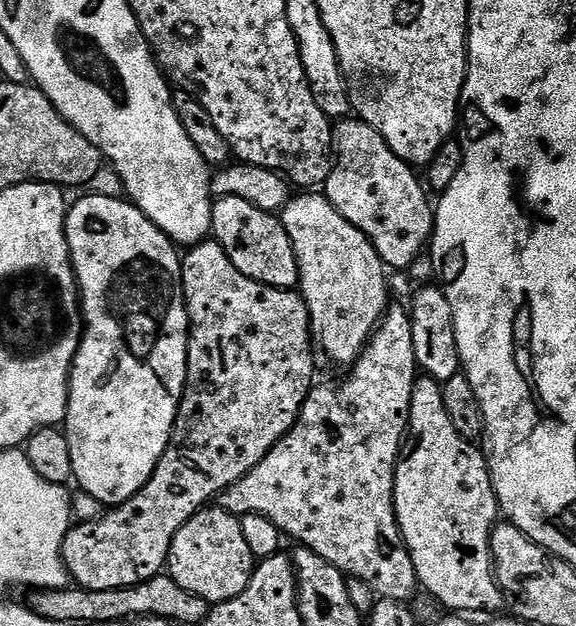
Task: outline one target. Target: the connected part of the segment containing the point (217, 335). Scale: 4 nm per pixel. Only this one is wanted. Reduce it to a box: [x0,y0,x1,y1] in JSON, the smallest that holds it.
[61,241,313,591]

